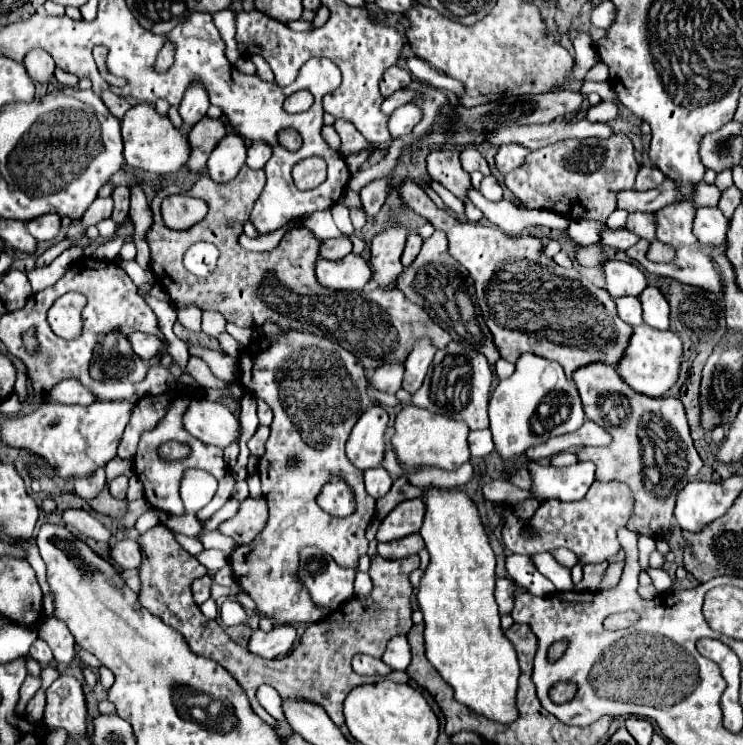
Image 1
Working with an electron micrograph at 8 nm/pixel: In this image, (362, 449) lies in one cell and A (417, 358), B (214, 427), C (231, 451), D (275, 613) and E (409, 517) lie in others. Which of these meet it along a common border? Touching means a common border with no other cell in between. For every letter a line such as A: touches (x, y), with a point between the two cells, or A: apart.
A: apart
B: apart
C: apart
D: touches (348, 439)
E: apart

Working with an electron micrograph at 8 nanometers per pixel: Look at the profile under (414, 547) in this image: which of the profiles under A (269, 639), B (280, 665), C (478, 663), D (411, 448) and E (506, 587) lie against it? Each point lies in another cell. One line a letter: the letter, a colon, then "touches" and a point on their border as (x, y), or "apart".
A: apart
B: touches (395, 559)
C: touches (422, 539)
D: apart
E: apart

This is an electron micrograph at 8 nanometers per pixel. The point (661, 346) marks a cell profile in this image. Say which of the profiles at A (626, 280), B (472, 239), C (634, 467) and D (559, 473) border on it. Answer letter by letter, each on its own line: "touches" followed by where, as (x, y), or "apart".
A: apart
B: touches (626, 348)
C: touches (637, 390)
D: apart

